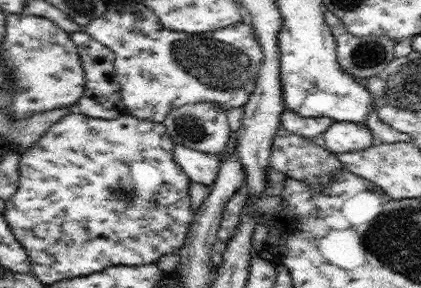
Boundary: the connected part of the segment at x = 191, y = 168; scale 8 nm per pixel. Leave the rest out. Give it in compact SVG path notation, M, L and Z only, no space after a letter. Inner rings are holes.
M183 144L173 146L173 157L192 183L200 183L208 188L216 180L222 160L220 155L192 150Z

